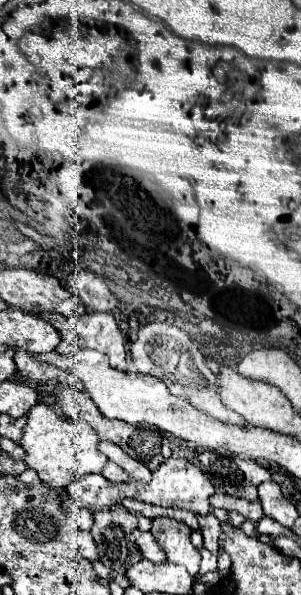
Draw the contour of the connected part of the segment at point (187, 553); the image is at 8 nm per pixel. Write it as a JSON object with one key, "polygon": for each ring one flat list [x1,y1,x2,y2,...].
{"polygon":[[154,518,150,532,156,536,160,546,166,550,168,562,186,566,190,576,198,574,200,552,196,552,196,548,190,542,190,534,192,534,190,526,174,518]]}

